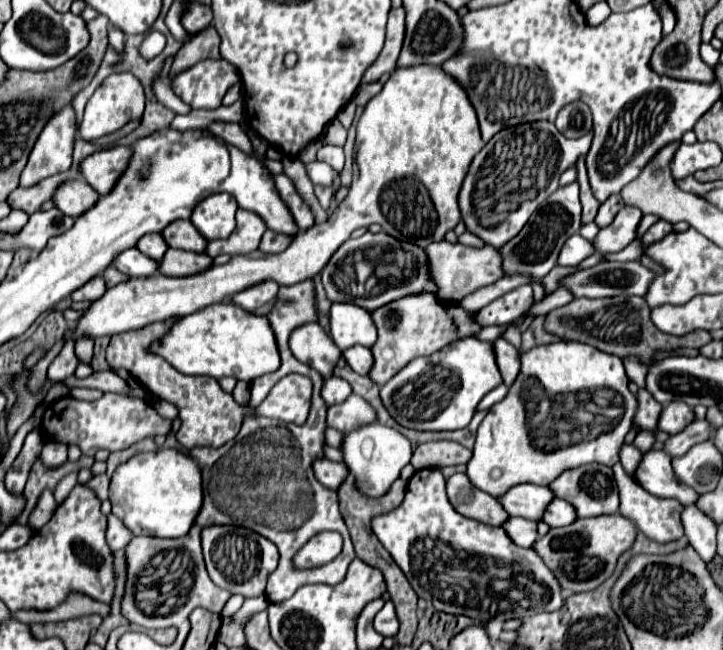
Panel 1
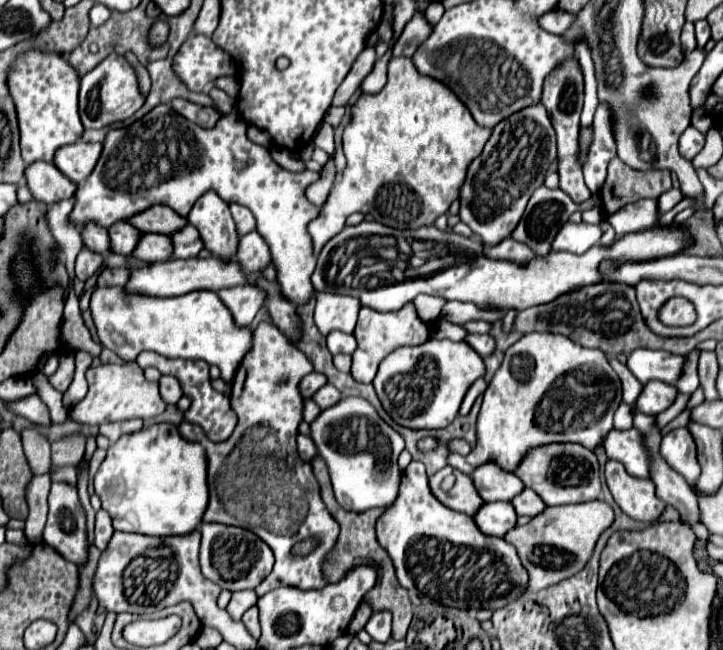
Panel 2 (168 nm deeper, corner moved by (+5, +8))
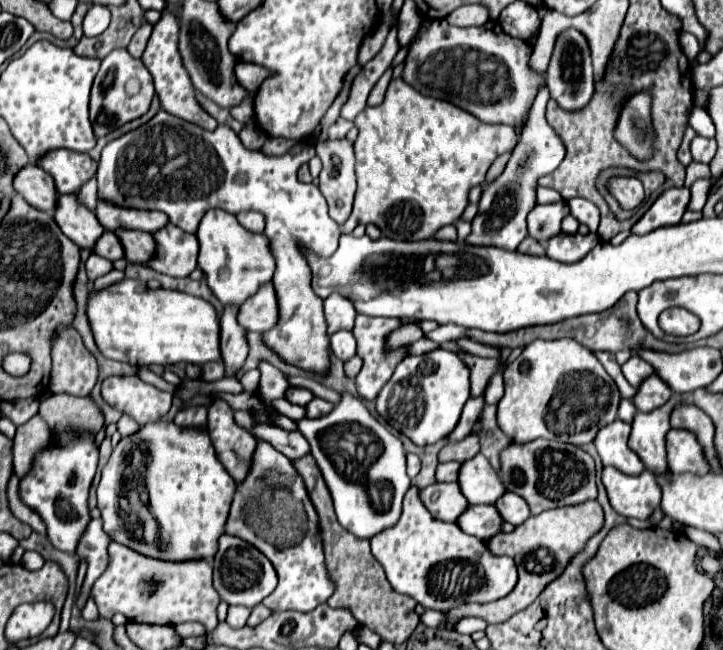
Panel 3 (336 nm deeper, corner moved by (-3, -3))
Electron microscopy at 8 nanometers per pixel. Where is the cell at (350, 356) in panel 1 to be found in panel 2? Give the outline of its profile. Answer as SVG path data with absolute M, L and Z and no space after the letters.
M330 333L328 337L328 349L332 355L338 355L338 353L346 353L346 355L352 355L354 349L358 347L356 345L356 337L354 335L348 335L348 333Z

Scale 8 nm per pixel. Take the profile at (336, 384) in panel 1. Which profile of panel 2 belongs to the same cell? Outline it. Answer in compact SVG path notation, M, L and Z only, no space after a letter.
M310 373L310 375L306 375L304 379L302 379L302 395L306 397L306 399L310 399L320 387L324 387L328 383L328 377L326 375L322 375L322 373Z

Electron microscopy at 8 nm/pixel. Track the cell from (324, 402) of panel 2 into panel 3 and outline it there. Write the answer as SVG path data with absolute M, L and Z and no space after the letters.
M312 398L310 404L306 404L304 408L306 408L306 418L318 418L318 416L324 416L326 412L330 412L334 408L334 404L330 404L322 398Z

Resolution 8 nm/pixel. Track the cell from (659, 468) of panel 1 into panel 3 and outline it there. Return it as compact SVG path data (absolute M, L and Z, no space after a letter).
M614 420L612 424L596 432L594 446L604 466L610 464L626 474L642 472L644 468L642 460L636 456L634 450L628 448L628 434L630 434L630 424L622 420Z

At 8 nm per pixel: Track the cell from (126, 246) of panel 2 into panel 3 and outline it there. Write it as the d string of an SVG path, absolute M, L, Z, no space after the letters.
M104 232L104 236L100 236L92 248L94 254L98 256L104 256L108 260L118 260L118 258L124 258L124 250L122 250L122 244L120 240L112 234L112 232Z

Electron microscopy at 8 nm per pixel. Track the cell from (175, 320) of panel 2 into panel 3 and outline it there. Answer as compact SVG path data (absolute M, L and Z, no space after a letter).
M124 278L108 288L90 290L86 302L86 316L96 340L98 350L112 360L120 360L134 366L150 366L150 364L206 364L212 360L220 360L220 322L216 310L210 302L196 298L192 294L180 290L152 290L140 280Z

